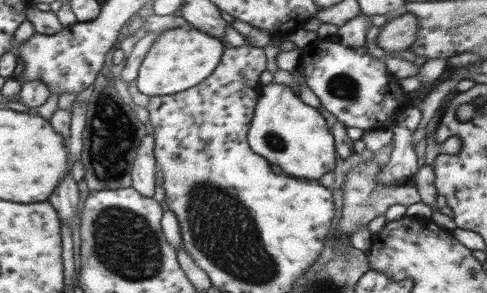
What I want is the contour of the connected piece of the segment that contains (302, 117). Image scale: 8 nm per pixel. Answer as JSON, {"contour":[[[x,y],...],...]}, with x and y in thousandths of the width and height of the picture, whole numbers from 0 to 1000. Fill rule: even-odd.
{"contour":[[[589,290],[538,294],[507,464],[515,512],[554,560],[573,563],[581,590],[598,604],[655,611],[688,577],[690,502],[671,413],[651,369],[628,355]]]}

